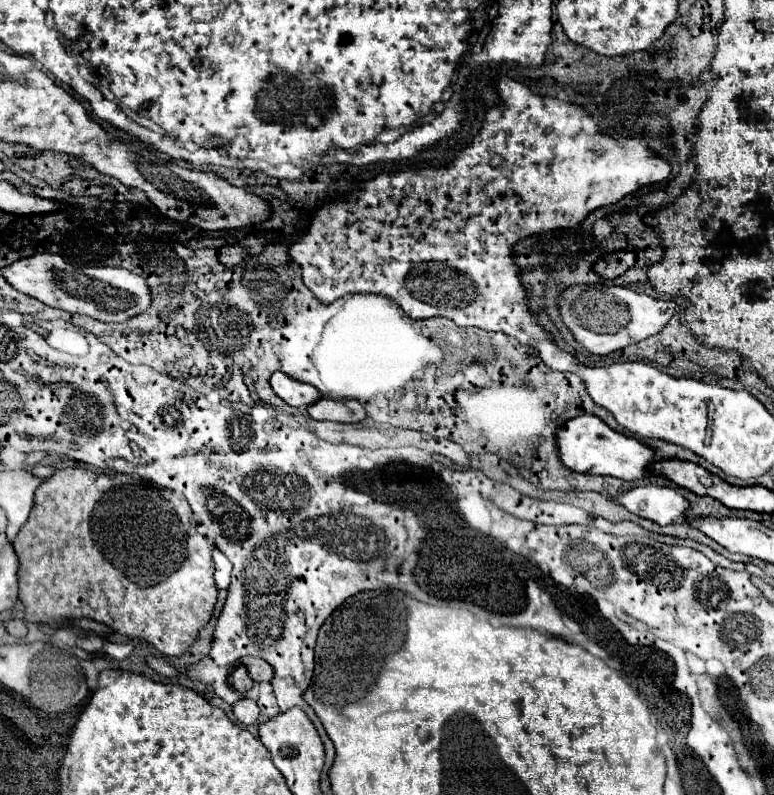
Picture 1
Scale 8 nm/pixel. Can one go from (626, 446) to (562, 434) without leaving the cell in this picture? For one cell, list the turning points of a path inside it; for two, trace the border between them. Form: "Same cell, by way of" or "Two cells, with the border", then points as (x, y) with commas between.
Same cell, by way of (587, 450)

